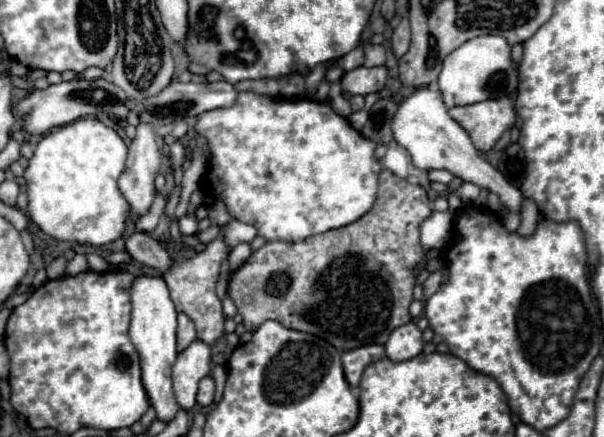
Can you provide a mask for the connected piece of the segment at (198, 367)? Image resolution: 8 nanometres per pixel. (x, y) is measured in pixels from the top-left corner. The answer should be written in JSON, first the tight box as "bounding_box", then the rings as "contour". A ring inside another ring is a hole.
{"bounding_box":[173,341,211,411],"contour":[[[195,341],[179,353],[173,365],[173,391],[181,409],[189,411],[197,403],[199,381],[211,371],[211,349],[203,341]]]}

